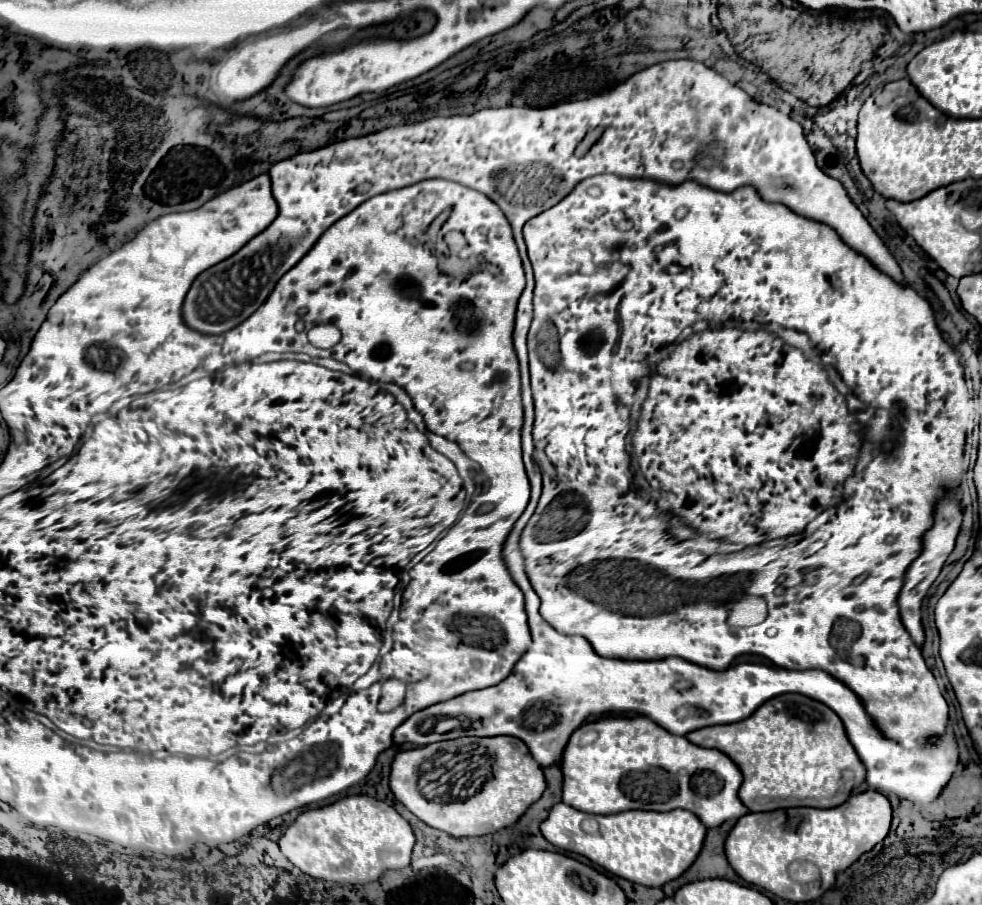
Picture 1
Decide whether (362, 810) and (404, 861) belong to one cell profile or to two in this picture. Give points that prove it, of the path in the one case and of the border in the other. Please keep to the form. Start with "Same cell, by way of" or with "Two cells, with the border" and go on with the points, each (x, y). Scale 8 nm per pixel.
Same cell, by way of (371, 810)

